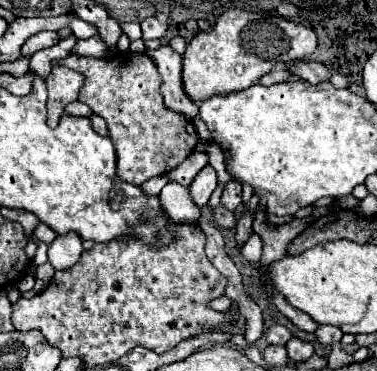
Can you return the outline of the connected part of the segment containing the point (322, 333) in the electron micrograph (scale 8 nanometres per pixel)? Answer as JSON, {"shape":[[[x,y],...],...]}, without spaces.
{"shape":[[[319,326],[319,328],[315,330],[315,336],[317,336],[317,340],[319,340],[321,344],[329,346],[329,344],[333,344],[333,342],[339,342],[341,336],[343,336],[343,332],[339,332],[339,328],[335,328],[335,326]]]}

